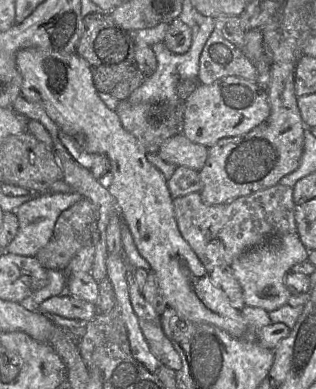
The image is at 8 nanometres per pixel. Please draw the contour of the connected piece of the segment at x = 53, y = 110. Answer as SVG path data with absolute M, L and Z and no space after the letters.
M26 48L17 52L16 65L22 76L21 95L28 101L39 104L45 110L59 129L60 141L75 159L77 152L73 144L78 144L79 149L88 154L102 154L107 157L109 171L101 180L106 181L119 215L129 229L138 252L155 274L160 293L168 307L175 309L182 318L212 324L234 338L252 338L261 346L271 350L274 350L282 339L289 336L291 329L281 322L271 323L251 333L250 326L241 311L232 307L227 295L212 282L210 274L178 229L173 208L174 198L170 194L168 180L148 161L147 152L139 141L123 128L116 111L109 109L100 99L93 83L89 64L84 58L76 52L64 54L44 49Z

